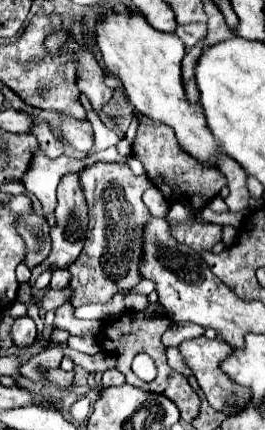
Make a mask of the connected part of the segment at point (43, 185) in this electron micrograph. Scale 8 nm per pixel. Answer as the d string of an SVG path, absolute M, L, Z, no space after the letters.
M112 146L82 160L73 160L67 156L59 156L55 160L51 160L51 158L39 154L39 158L35 158L35 162L31 162L31 170L27 170L27 178L23 180L23 186L37 196L37 200L43 206L43 216L47 218L49 214L55 212L55 206L57 206L55 192L57 192L61 176L71 172L71 170L77 172L77 170L93 164L93 162L111 162L112 154L115 154L115 161L126 163L127 159L121 157L115 149L116 147Z

